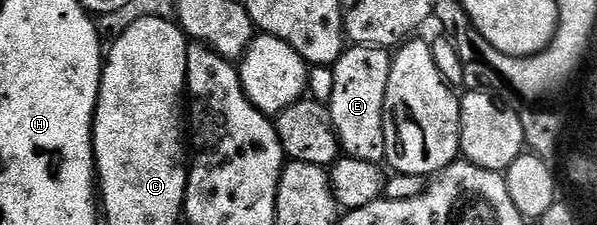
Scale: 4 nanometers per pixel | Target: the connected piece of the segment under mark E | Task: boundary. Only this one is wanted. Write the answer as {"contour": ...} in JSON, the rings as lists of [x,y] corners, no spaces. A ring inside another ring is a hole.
{"contour":[[[354,44],[343,49],[337,62],[333,63],[334,83],[328,109],[338,145],[345,157],[375,164],[381,163],[386,157],[382,113],[391,57],[391,51],[381,46]]]}

